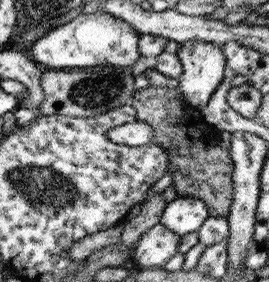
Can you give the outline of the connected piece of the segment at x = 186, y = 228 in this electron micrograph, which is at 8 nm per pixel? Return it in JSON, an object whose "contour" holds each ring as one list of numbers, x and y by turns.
{"contour":[[179,197,167,202,160,222,179,236,197,232,209,217,204,201,196,197]]}

